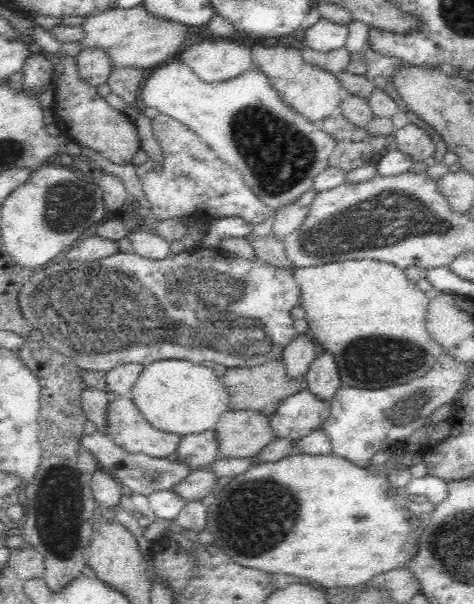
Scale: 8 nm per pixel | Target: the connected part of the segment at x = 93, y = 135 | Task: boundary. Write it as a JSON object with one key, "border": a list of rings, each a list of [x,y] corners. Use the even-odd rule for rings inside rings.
{"border":[[[64,57],[54,66],[52,81],[56,100],[51,109],[54,115],[53,124],[60,130],[63,139],[90,146],[97,152],[101,152],[113,164],[130,164],[142,143],[135,123],[124,112],[108,106],[105,98],[100,98],[97,94],[97,88],[81,83],[76,73],[75,59]]]}

